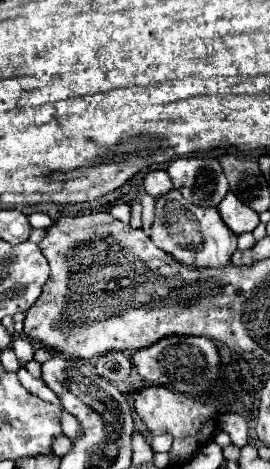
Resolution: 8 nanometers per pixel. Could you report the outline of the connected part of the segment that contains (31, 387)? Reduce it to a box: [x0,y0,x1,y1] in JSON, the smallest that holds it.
[17,368,61,404]

